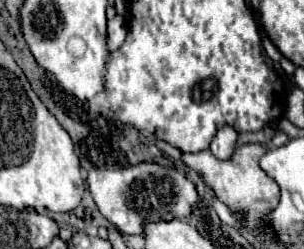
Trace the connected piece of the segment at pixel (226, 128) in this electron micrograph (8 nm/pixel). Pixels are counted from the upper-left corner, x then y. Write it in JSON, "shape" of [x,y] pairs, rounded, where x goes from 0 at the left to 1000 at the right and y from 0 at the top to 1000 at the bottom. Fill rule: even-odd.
{"shape":[[[734,502],[734,510],[707,534],[688,598],[701,606],[701,622],[707,622],[714,639],[753,639],[760,614],[766,614],[766,598],[773,598],[780,550],[786,550],[786,534],[780,534],[760,502]]]}

